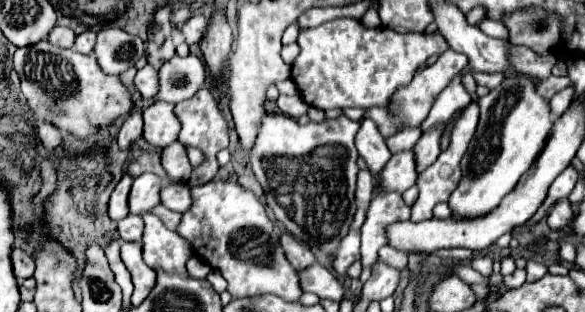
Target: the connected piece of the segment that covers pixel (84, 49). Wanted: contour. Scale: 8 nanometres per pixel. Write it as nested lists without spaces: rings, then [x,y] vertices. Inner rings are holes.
[[[87,28],[84,32],[76,38],[76,50],[82,54],[90,54],[94,50],[96,44],[97,33],[96,30]]]

